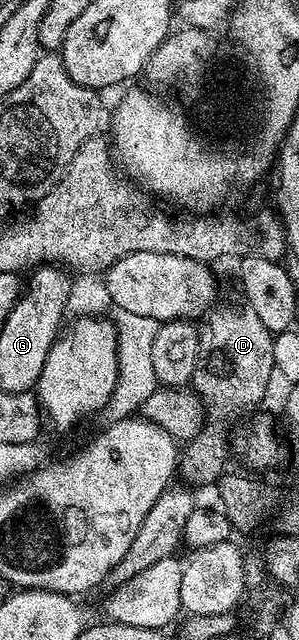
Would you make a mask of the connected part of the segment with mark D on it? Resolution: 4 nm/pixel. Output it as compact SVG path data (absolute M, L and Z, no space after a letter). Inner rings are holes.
M215 303L201 317L198 324L200 350L196 358L196 370L192 390L200 397L204 409L204 423L191 440L185 441L180 452L177 475L183 476L185 483L217 485L226 468L226 455L230 446L226 442L226 427L234 420L238 407L245 396L255 396L262 400L270 388L270 379L276 376L273 362L273 342L275 333L260 322L256 310L246 307L245 303Z

